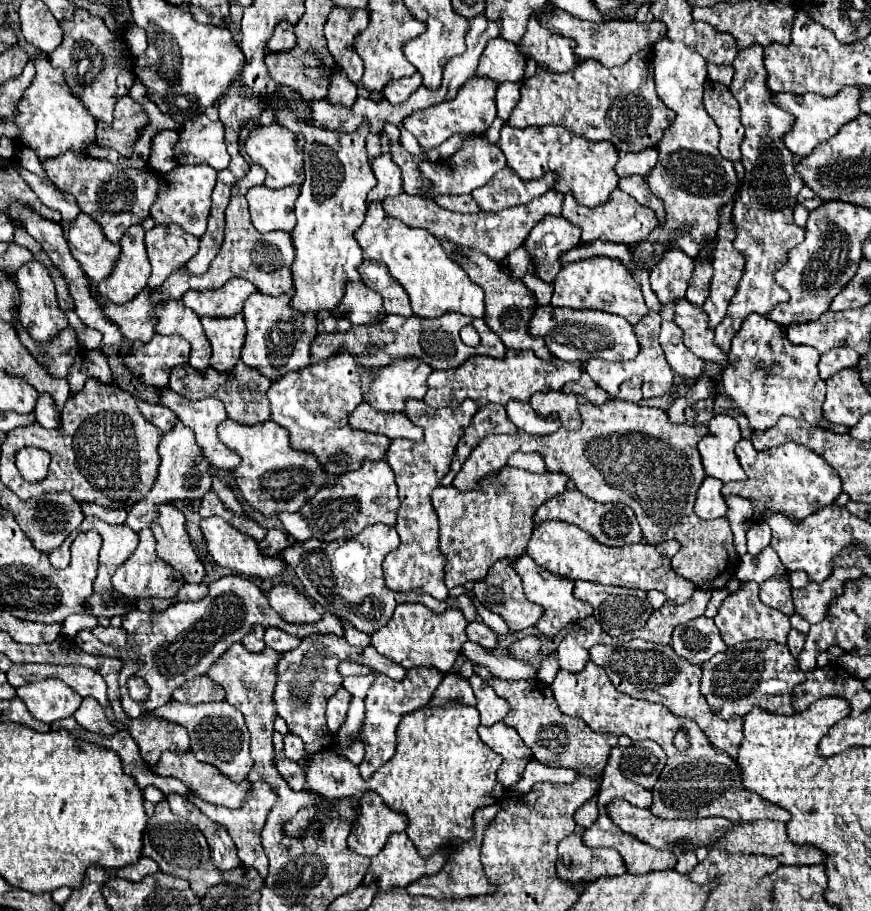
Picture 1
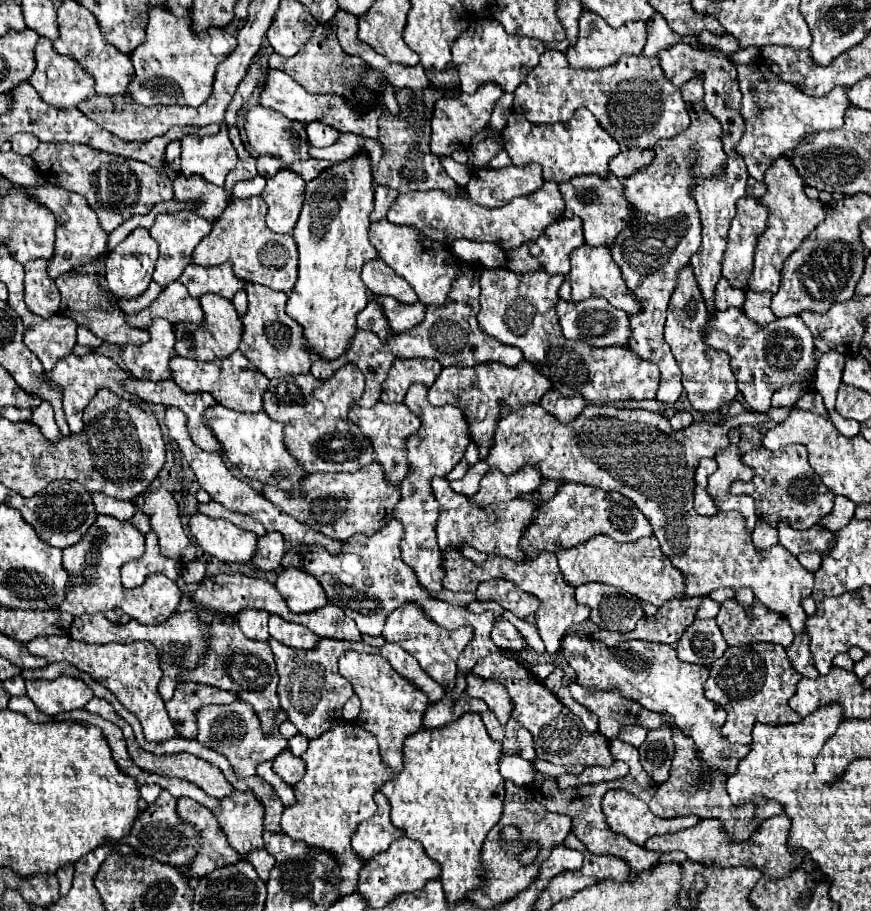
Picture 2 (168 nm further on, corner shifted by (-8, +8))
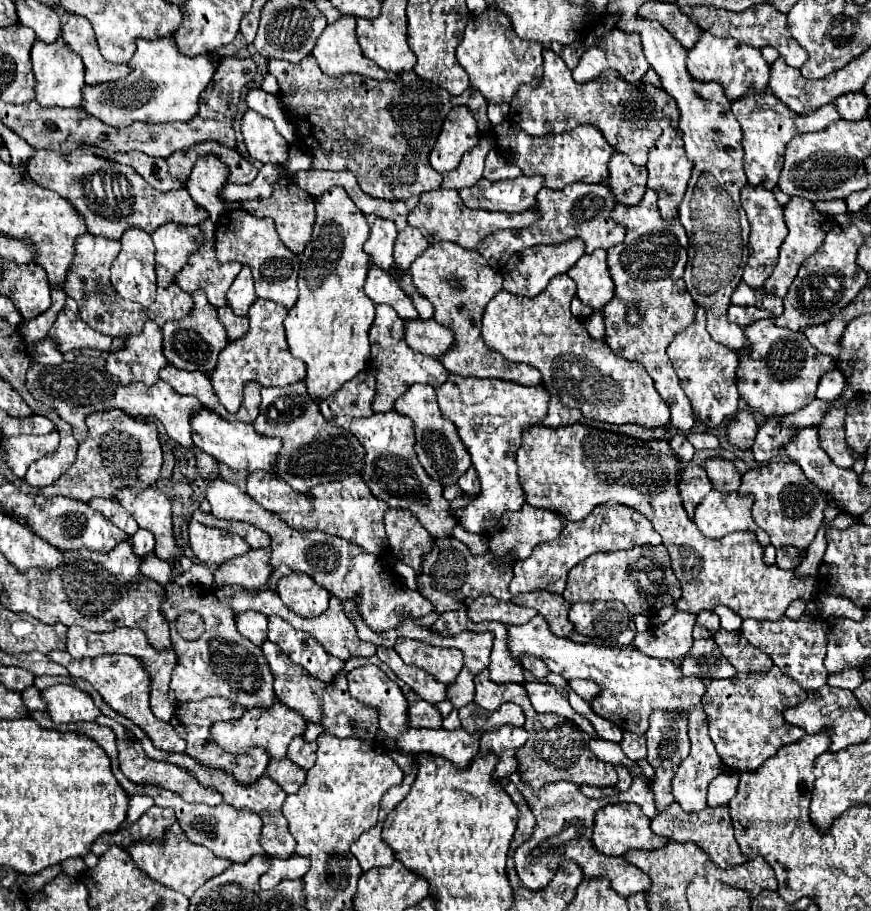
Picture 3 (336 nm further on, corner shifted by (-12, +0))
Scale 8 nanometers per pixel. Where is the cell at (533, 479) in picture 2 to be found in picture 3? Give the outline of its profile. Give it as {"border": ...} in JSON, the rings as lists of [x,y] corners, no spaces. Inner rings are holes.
{"border":[[[450,374],[448,380],[436,388],[436,398],[442,416],[456,424],[458,434],[472,456],[472,464],[476,466],[482,484],[478,498],[462,510],[460,524],[464,520],[464,530],[486,534],[501,519],[504,512],[520,510],[526,502],[518,482],[514,454],[520,448],[522,432],[544,420],[550,394],[544,384],[520,386],[516,382],[498,378],[484,380]]]}

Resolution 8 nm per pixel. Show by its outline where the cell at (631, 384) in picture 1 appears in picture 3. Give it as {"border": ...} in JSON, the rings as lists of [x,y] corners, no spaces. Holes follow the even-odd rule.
{"border":[[[568,274],[552,278],[546,290],[534,298],[502,290],[488,302],[482,318],[486,346],[510,362],[524,362],[538,368],[546,390],[558,396],[564,406],[582,410],[588,420],[612,424],[634,422],[650,428],[668,424],[670,410],[652,384],[650,374],[640,364],[612,354],[606,342],[590,340],[580,320],[572,316],[570,302],[576,296],[574,292],[576,282]]]}

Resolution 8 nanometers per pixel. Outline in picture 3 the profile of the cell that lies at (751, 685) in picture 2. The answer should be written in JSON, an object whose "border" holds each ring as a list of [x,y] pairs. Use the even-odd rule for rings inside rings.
{"border":[[[774,666],[768,674],[736,674],[734,678],[716,680],[704,694],[704,710],[710,716],[710,738],[722,762],[732,770],[756,770],[762,762],[776,754],[784,744],[798,742],[806,732],[784,720],[782,712],[806,700],[806,692],[780,674]]]}

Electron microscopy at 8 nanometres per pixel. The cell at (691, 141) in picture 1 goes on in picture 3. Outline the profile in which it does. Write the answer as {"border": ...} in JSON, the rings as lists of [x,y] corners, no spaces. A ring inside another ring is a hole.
{"border":[[[648,188],[644,198],[636,206],[618,204],[612,210],[612,218],[626,226],[624,242],[608,250],[608,266],[616,284],[614,298],[604,306],[606,316],[606,344],[614,354],[640,362],[652,380],[658,384],[658,392],[666,394],[664,402],[670,406],[670,424],[688,432],[694,426],[692,406],[680,388],[672,362],[666,356],[666,348],[672,336],[690,326],[694,320],[696,304],[684,286],[684,268],[688,262],[688,234],[676,216],[676,222],[664,222],[656,206],[656,190]],[[628,310],[640,310],[640,324],[632,326],[626,316]]]}

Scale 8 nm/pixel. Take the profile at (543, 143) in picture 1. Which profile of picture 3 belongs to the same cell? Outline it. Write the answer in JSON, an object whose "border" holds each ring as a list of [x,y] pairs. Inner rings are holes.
{"border":[[[504,120],[494,128],[496,150],[502,150],[502,156],[516,164],[522,174],[542,174],[546,188],[564,188],[572,182],[606,182],[608,180],[608,162],[616,150],[604,142],[604,136],[594,126],[576,126],[564,134],[548,134],[544,138],[534,138],[524,134],[520,126],[512,120]]]}

